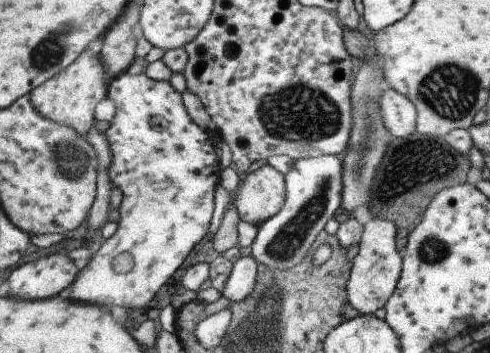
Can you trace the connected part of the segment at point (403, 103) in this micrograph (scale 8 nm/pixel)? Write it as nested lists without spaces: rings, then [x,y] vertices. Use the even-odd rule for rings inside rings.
[[[388,87],[378,102],[382,122],[393,138],[402,138],[415,131],[415,107],[405,96]]]

